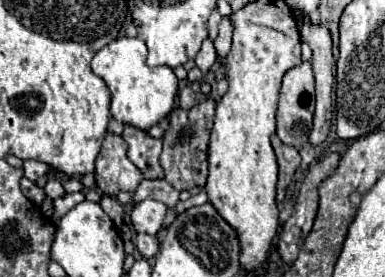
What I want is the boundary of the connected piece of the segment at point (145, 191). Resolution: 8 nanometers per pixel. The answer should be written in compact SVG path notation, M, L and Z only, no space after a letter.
M145 179L145 181L137 187L137 191L133 193L133 203L139 203L139 201L143 201L143 199L147 199L147 197L157 199L157 201L165 203L165 205L171 209L171 207L175 207L177 201L179 201L179 191L173 189L167 181L149 181L149 179Z

